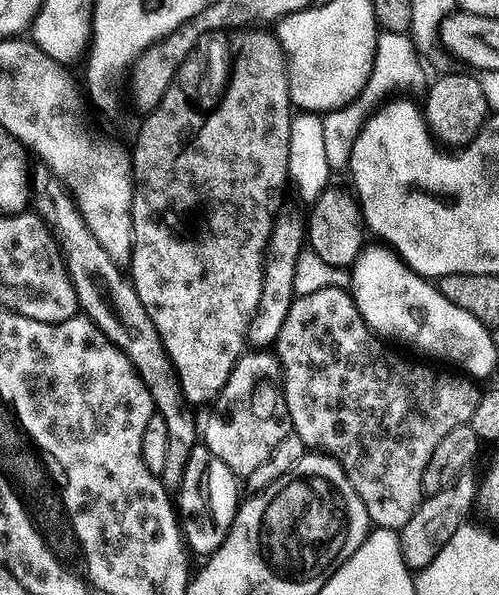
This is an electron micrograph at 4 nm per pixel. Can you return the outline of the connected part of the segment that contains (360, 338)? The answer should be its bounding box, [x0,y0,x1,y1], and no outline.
[286,286,482,531]

